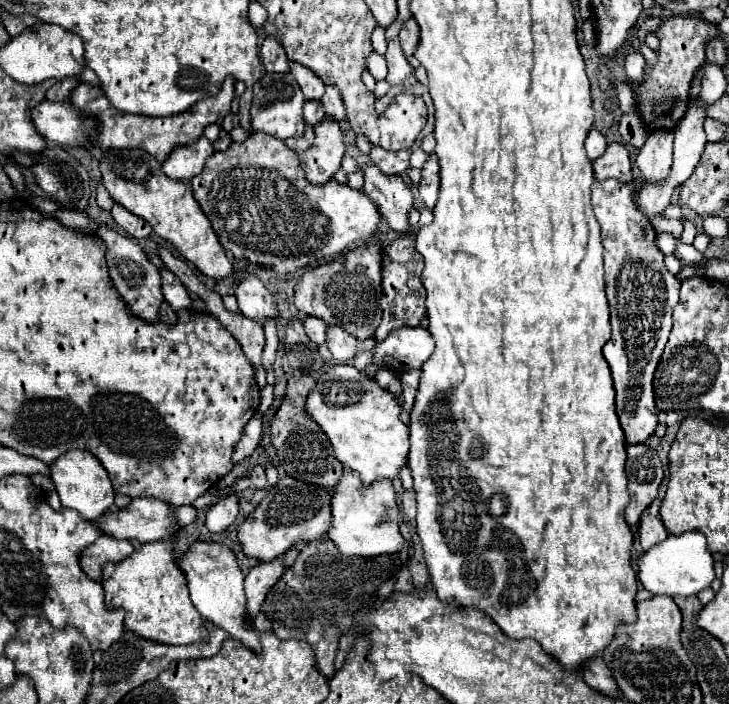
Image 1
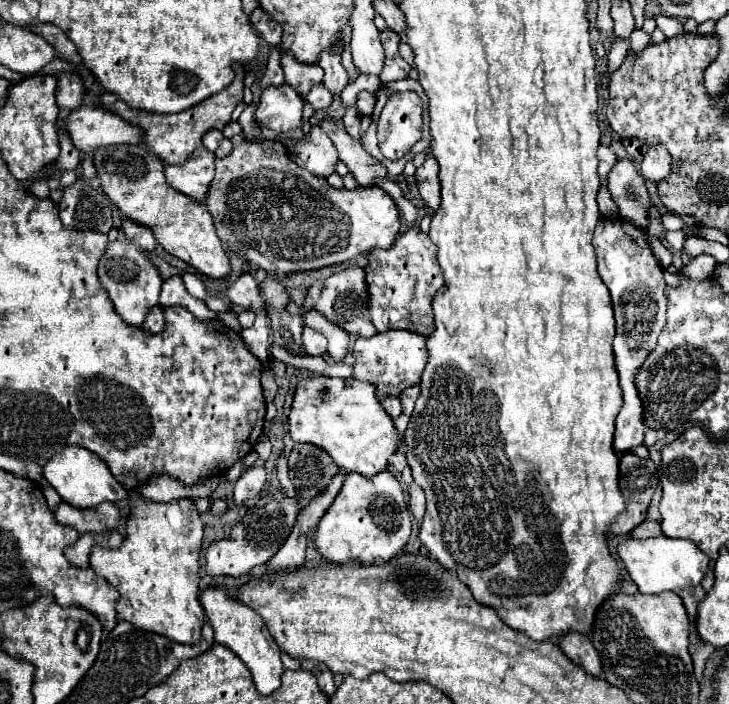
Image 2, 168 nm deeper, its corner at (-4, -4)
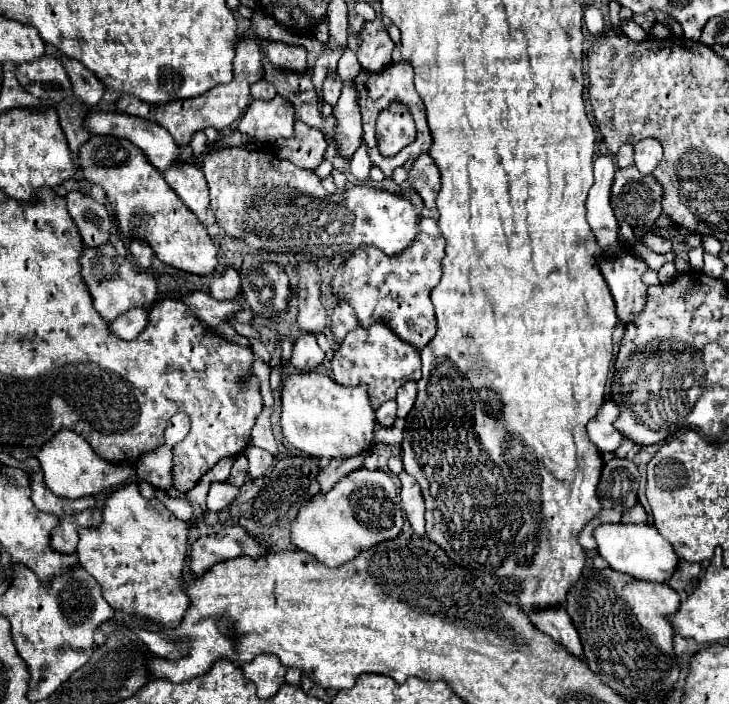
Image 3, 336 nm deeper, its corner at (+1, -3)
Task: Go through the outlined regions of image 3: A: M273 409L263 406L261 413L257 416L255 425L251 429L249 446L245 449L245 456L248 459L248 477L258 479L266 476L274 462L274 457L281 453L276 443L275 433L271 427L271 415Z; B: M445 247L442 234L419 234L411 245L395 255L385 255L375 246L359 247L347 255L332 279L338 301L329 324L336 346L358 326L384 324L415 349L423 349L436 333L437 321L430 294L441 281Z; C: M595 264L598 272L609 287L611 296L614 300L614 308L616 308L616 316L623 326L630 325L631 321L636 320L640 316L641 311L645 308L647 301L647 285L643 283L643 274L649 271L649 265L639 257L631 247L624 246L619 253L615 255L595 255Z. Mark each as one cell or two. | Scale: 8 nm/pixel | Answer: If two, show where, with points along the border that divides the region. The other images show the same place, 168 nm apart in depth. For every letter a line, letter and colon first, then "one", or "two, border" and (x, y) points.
A: two, border (249, 444), (261, 447), (274, 456)
B: two, border (338, 299), (341, 298), (348, 304), (355, 313), (360, 325)
C: one

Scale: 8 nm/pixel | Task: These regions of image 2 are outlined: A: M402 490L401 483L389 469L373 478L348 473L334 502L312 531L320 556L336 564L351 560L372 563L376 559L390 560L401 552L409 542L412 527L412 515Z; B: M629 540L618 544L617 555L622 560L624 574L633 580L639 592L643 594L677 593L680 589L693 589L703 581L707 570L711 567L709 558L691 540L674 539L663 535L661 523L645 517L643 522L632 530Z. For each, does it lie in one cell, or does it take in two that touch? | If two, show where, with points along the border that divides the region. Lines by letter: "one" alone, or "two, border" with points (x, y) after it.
A: one
B: two, border (662, 535), (647, 537), (632, 538)

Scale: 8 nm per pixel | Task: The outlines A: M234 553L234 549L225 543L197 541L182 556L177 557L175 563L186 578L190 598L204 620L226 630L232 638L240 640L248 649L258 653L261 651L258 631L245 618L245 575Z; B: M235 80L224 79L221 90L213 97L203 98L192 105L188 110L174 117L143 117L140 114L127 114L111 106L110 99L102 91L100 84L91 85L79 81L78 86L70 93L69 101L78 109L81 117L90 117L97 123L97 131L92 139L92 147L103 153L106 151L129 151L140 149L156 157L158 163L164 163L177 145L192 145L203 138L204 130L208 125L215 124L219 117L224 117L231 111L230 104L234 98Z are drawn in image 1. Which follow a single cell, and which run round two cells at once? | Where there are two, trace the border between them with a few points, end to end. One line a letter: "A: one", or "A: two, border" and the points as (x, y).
A: one
B: one

